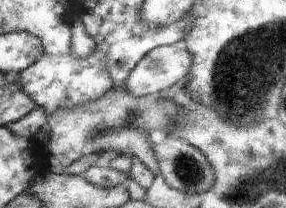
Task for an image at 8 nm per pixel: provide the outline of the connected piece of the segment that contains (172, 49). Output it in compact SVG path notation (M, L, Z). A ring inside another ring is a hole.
M185 41L155 47L129 73L122 84L132 95L157 95L174 84L182 84L189 75L193 59Z

